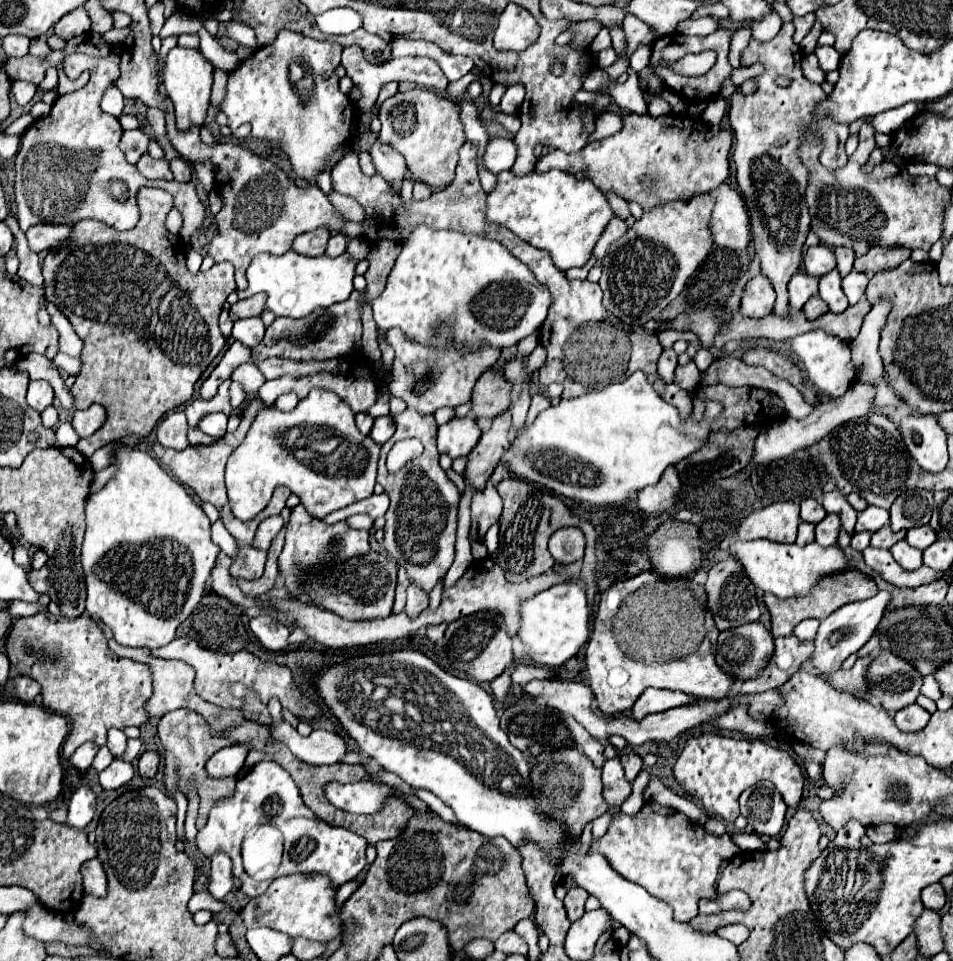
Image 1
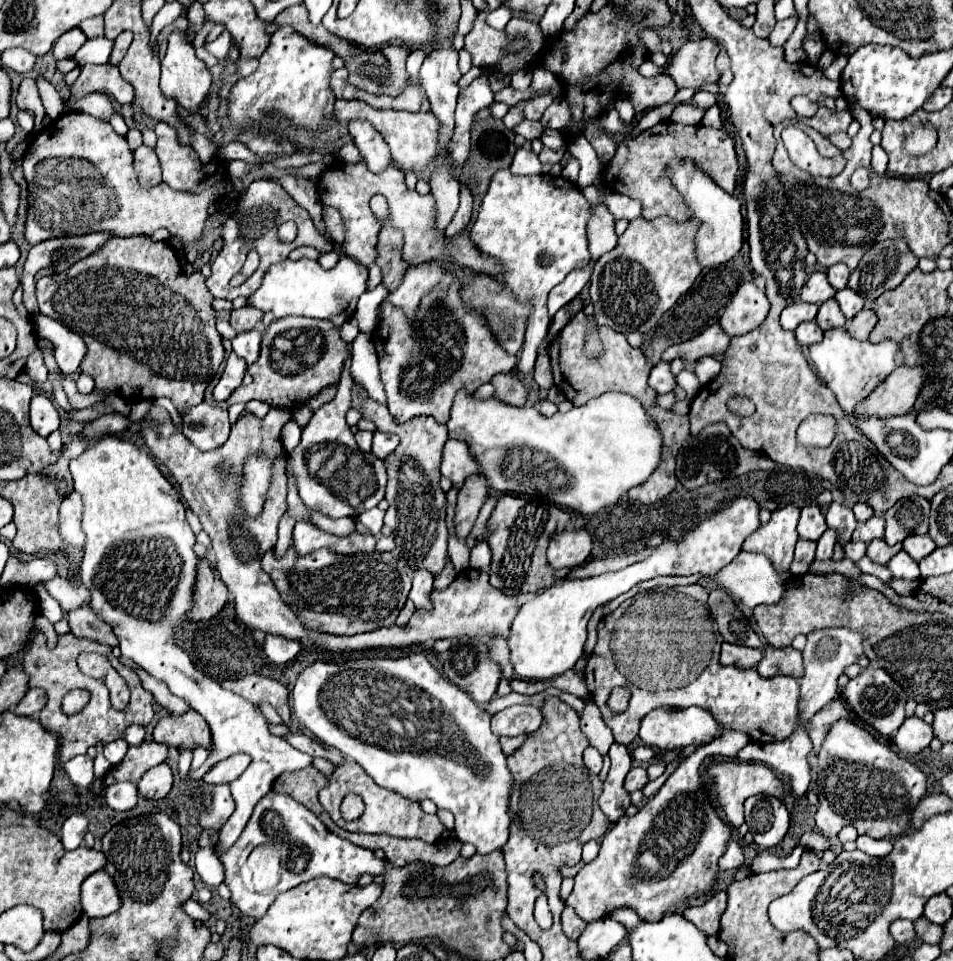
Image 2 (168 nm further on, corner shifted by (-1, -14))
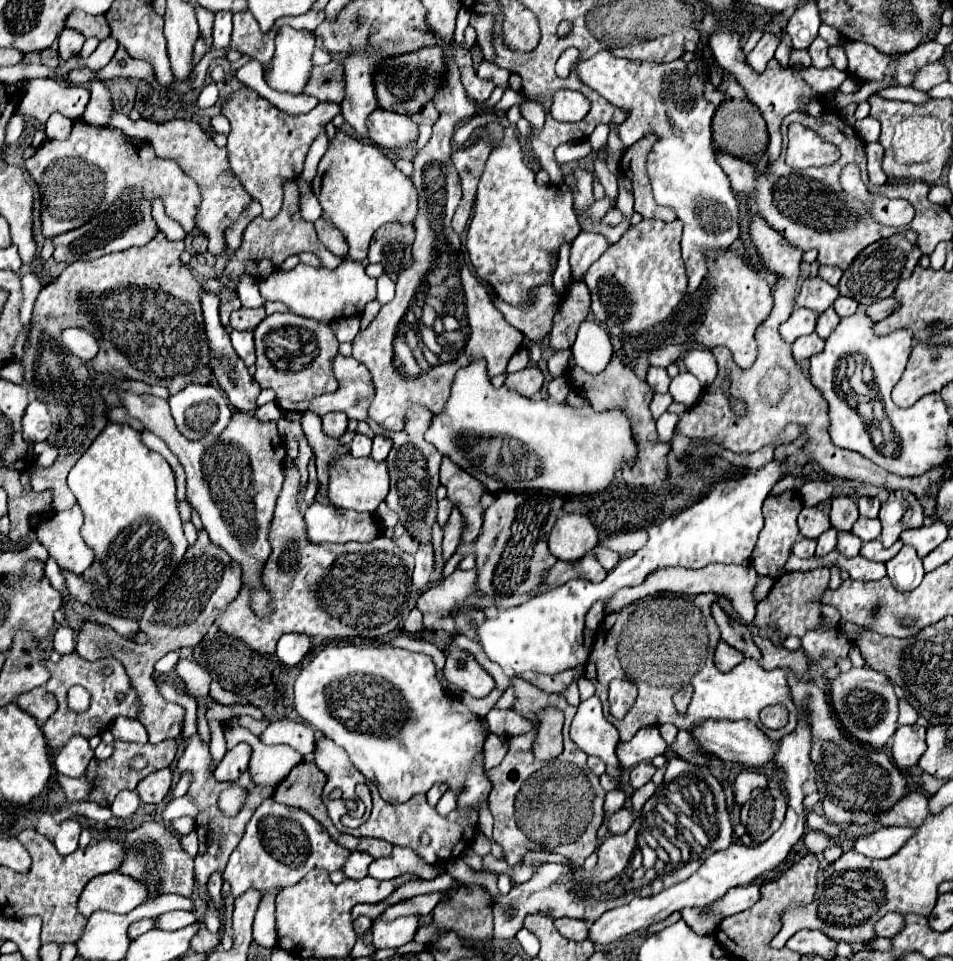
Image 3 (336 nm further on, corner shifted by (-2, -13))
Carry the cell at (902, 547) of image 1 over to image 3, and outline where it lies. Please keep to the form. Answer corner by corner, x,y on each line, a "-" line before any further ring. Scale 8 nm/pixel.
903,545
903,549
885,565
887,565
887,577
899,591
915,589
925,575
917,551
909,545

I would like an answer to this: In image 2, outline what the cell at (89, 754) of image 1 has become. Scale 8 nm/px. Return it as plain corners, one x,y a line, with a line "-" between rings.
74,756
72,760
64,762
64,770
68,774
68,778
72,780
74,786
84,788
84,790
92,790
92,782
94,782
94,772
92,772
92,758
90,756

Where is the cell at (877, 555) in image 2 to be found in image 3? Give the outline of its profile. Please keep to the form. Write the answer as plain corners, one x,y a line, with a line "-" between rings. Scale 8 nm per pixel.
875,539
875,541
869,541
869,543
863,545
861,555
863,555
865,559
869,559
869,561
881,561
881,563
885,563
885,561
889,561
891,557
895,557
901,547
903,547
903,543
897,541
895,545
891,545
889,549
885,549
883,543
879,543
879,539

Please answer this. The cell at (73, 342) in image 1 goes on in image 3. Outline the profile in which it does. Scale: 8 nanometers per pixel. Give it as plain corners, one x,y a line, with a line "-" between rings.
65,329
61,333
61,341
67,347
67,351
71,351
81,361
91,361
99,349
95,337
83,329

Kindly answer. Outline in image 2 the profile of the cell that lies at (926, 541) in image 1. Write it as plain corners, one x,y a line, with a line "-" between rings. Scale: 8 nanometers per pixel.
924,534
924,536
908,536
904,542
904,550
916,560
916,562
920,562
924,556
928,556
928,554
932,554
934,552
934,548
936,548
936,544
934,544
934,540
930,538
930,534

